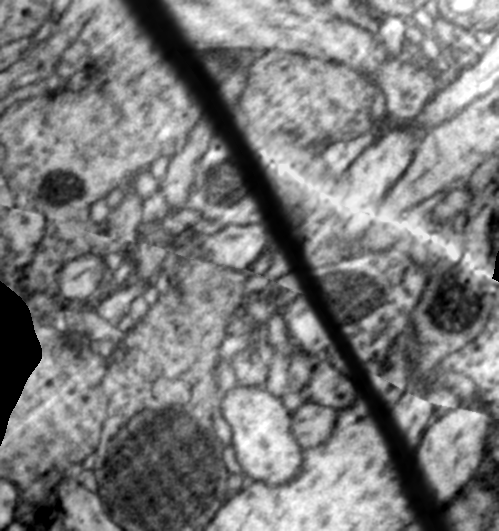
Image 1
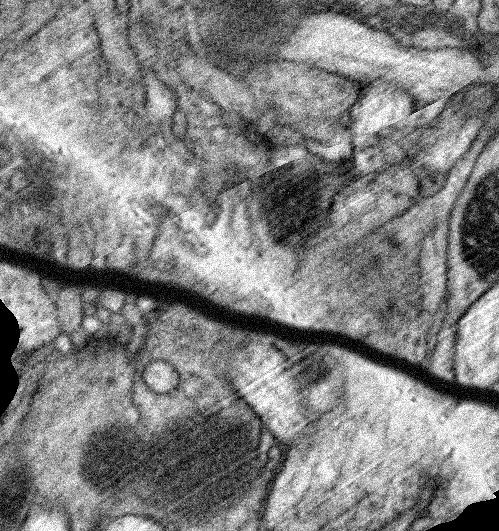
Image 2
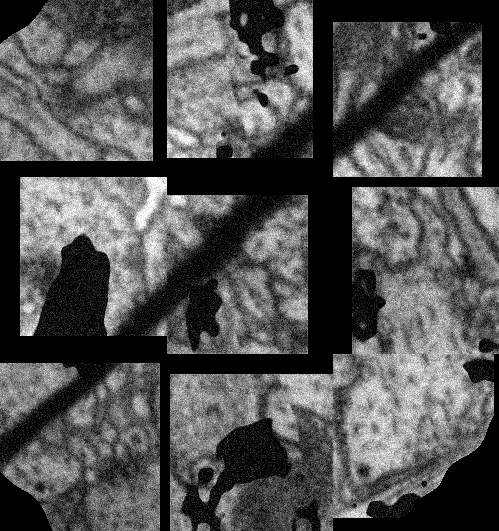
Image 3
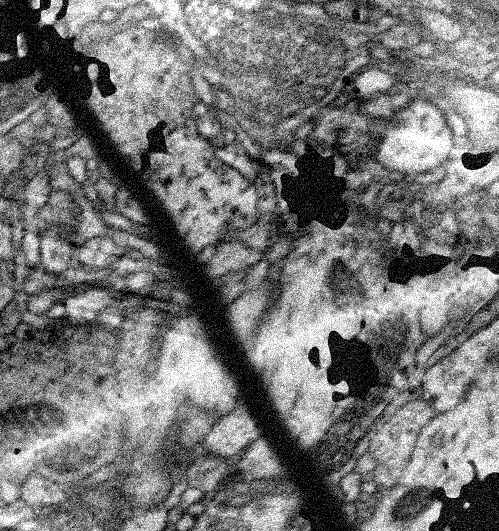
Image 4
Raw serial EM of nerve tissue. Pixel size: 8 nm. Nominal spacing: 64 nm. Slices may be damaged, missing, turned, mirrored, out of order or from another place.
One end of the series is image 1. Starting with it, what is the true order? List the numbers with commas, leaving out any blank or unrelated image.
1, 3, 2, 4

